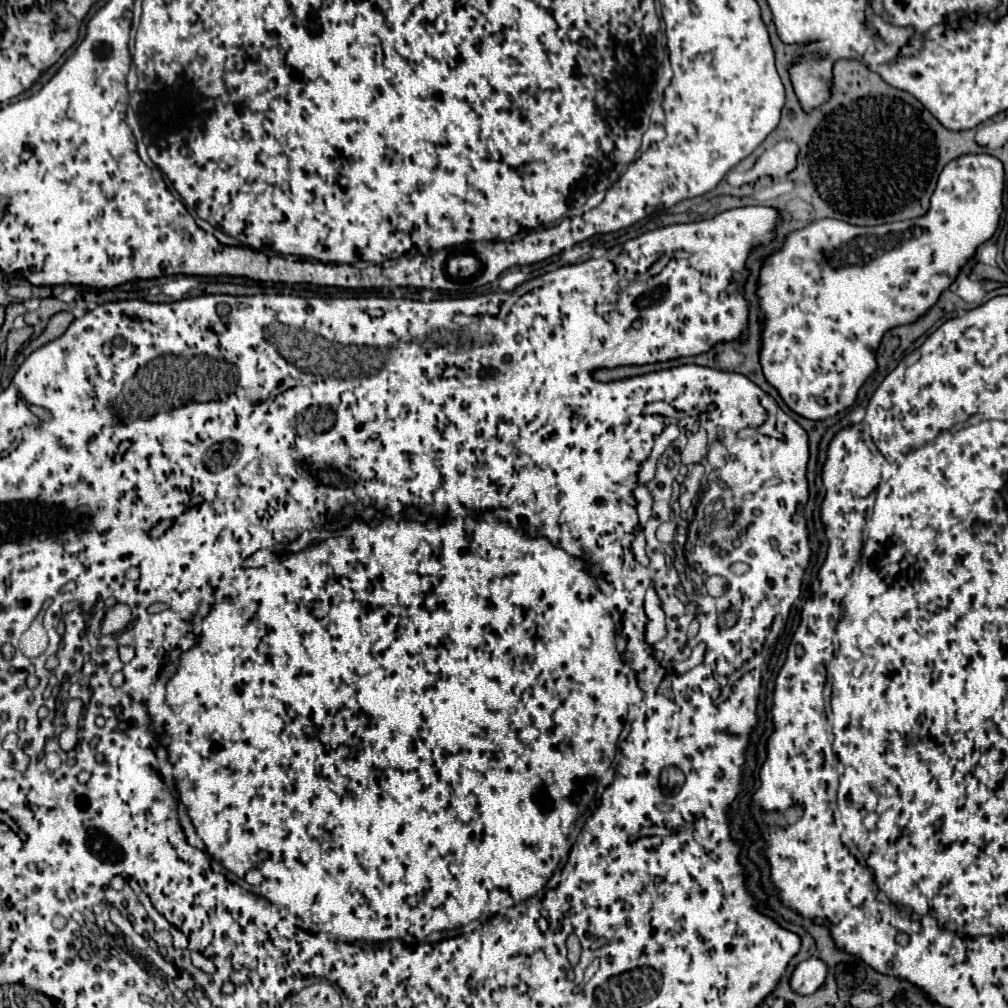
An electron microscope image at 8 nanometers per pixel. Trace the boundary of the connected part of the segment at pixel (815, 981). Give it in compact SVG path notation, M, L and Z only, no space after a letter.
M809 958L795 968L791 976L791 988L799 994L813 994L823 986L825 976L827 964L821 958Z

